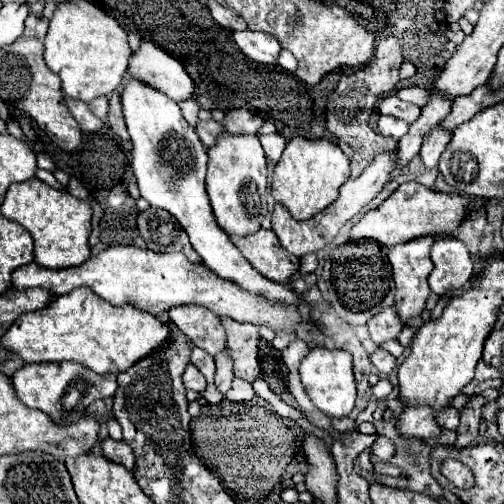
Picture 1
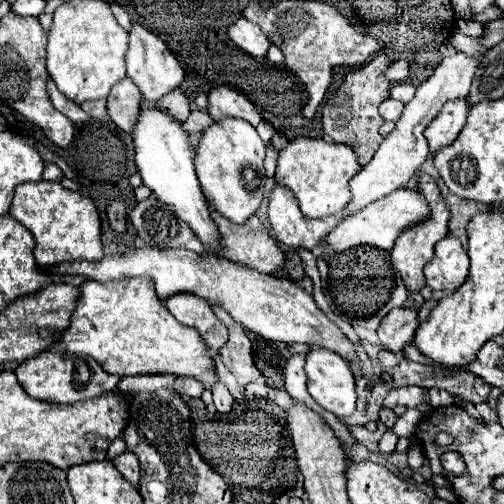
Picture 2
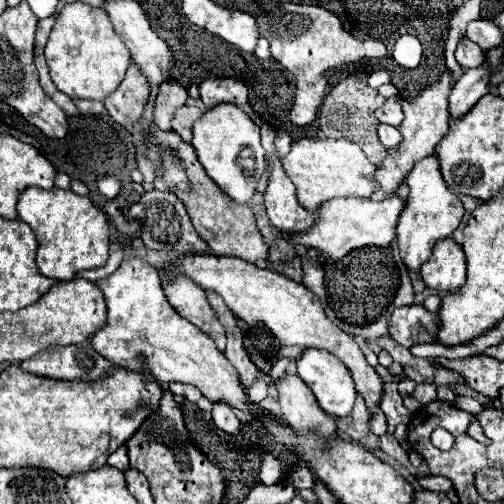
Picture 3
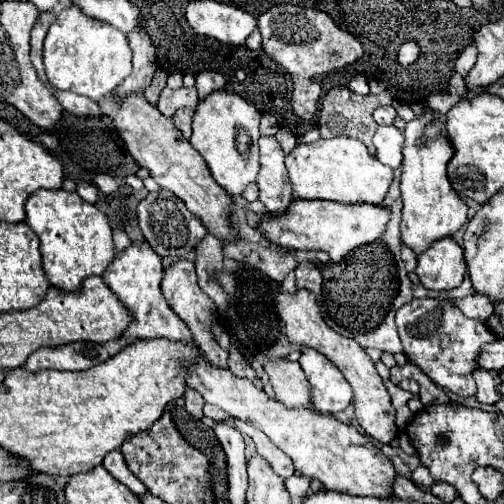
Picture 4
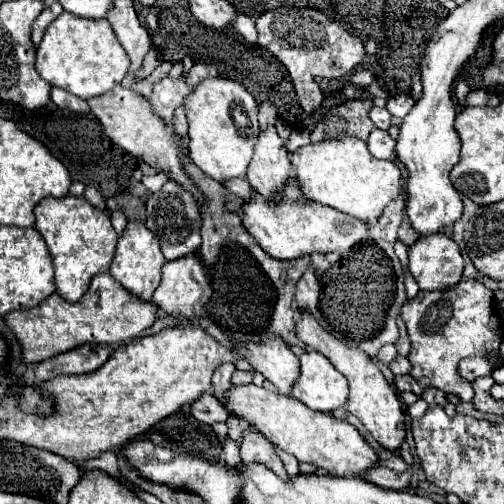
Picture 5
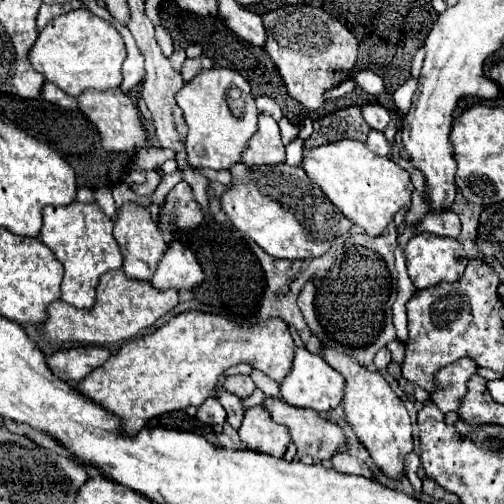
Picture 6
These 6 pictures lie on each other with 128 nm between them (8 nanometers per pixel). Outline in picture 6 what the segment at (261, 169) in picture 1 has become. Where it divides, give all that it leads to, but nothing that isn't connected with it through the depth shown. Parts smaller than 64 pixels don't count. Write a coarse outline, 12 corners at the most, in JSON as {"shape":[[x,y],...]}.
{"shape":[[202,70],[176,94],[194,168],[230,170],[258,128],[250,84]]}

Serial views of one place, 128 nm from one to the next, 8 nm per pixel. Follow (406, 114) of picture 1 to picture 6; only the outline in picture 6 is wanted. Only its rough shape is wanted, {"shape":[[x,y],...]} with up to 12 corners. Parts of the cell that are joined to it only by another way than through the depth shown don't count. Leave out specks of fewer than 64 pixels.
{"shape":[[380,104],[362,106],[370,128],[386,130],[390,112]]}

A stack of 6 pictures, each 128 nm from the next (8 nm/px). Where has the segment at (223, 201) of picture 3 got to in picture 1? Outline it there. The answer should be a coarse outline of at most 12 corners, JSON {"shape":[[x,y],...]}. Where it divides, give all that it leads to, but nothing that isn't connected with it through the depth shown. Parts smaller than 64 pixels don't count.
{"shape":[[272,230],[232,238],[268,280],[288,284],[300,260]]}

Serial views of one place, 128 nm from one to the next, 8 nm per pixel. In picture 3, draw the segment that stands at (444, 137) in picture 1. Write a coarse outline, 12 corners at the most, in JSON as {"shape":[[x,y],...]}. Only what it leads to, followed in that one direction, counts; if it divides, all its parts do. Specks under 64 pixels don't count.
{"shape":[[484,64],[464,70],[450,94],[450,118],[462,118],[484,94]]}

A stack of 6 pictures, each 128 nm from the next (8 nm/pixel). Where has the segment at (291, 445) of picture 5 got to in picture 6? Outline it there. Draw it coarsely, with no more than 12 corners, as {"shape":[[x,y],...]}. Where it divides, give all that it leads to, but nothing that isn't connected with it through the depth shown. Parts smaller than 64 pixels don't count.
{"shape":[[266,396],[264,410],[284,424],[298,458],[326,462],[348,452],[344,430],[312,408]]}

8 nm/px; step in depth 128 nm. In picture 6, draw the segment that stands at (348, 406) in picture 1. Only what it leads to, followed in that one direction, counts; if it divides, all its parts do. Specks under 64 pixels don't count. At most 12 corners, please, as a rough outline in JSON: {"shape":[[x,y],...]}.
{"shape":[[298,348],[280,384],[292,406],[334,410],[346,380],[318,354]]}

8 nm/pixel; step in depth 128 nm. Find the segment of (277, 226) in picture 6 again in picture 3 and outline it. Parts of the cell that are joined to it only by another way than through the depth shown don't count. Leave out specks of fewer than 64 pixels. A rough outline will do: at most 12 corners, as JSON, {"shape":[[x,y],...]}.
{"shape":[[340,198],[294,240],[340,260],[354,248],[390,246],[406,208]]}

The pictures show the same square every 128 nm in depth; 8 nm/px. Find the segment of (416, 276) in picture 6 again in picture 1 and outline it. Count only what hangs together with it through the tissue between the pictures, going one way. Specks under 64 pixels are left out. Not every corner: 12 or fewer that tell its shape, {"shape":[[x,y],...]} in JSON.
{"shape":[[458,238],[432,244],[430,290],[460,290],[472,276],[472,256]]}

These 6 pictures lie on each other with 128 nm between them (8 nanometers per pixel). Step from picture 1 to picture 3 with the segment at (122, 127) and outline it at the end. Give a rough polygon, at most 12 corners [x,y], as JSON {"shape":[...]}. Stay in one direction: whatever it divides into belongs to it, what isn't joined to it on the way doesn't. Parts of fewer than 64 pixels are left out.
{"shape":[[128,68],[104,100],[114,122],[132,128],[150,88],[140,70]]}

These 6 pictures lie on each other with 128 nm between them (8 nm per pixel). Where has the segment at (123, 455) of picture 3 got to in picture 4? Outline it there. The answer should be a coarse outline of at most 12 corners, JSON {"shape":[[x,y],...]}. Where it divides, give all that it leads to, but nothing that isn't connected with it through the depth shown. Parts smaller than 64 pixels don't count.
{"shape":[[120,450],[104,458],[102,464],[134,494],[146,492],[132,472],[128,472]]}

